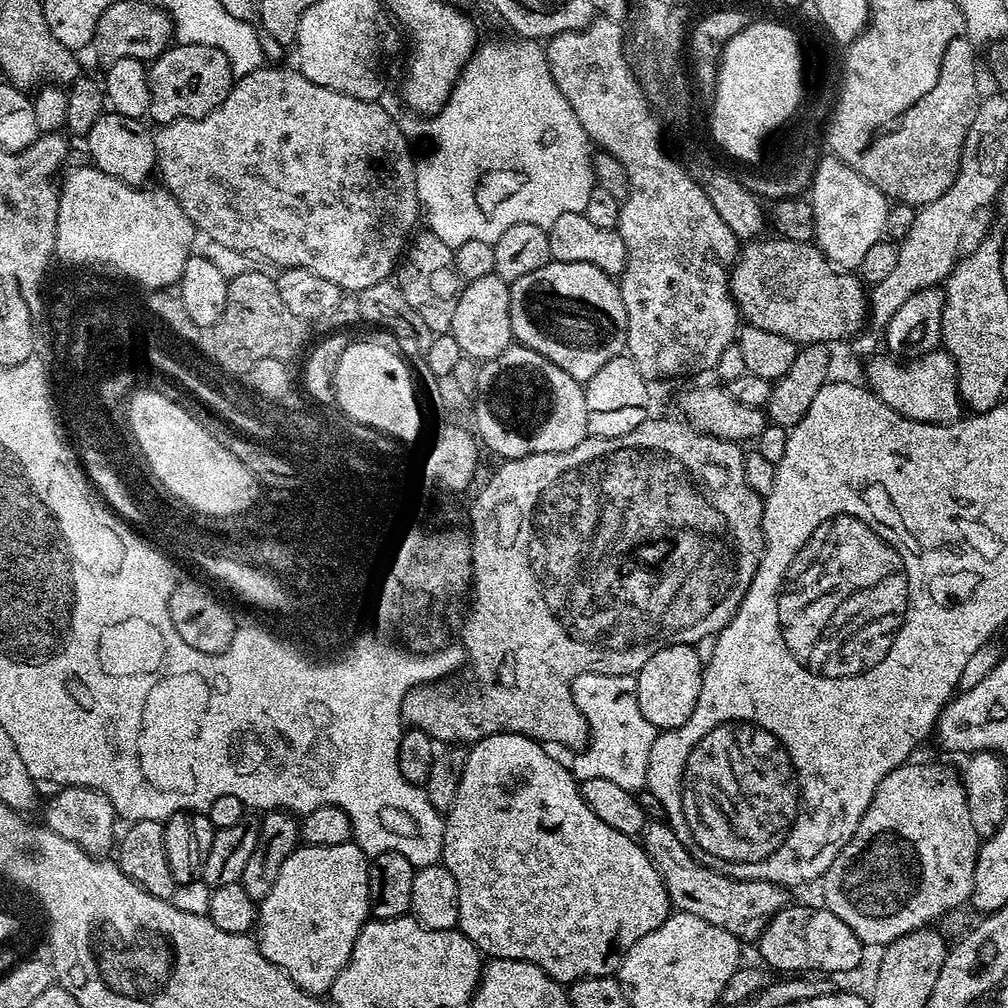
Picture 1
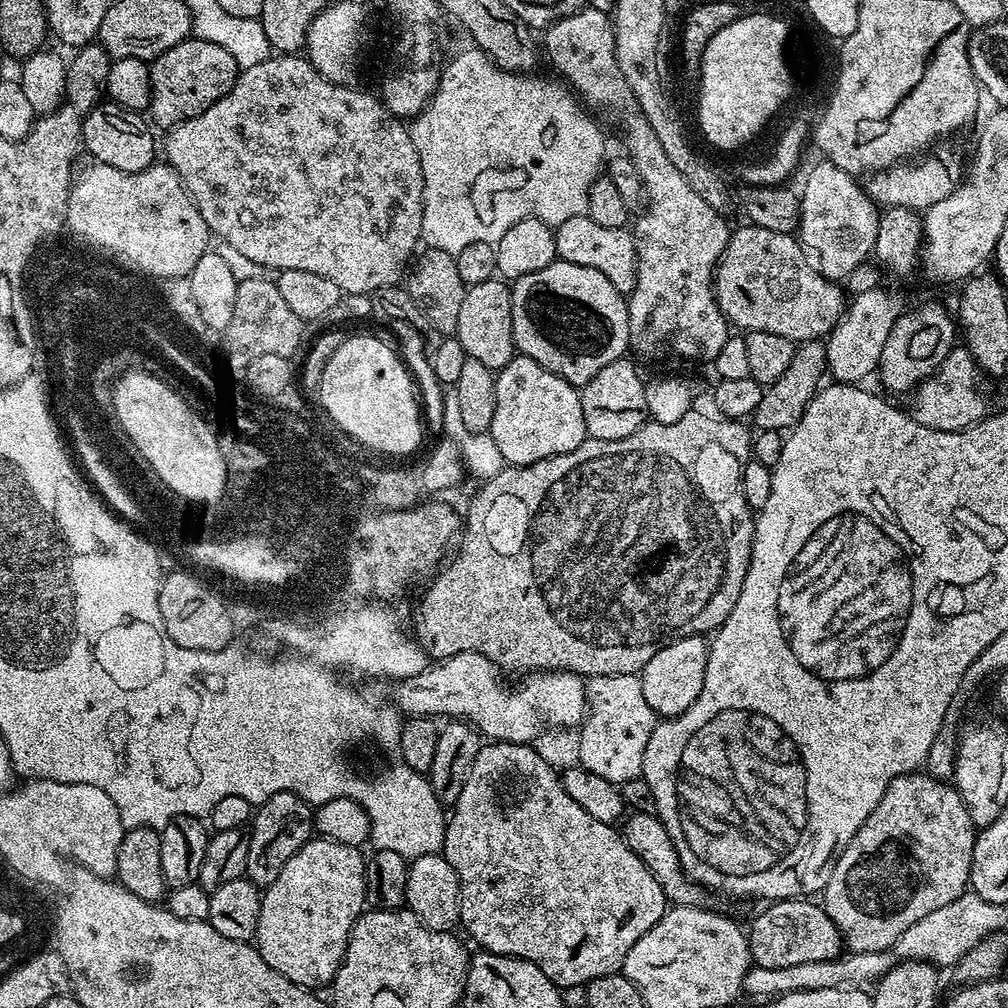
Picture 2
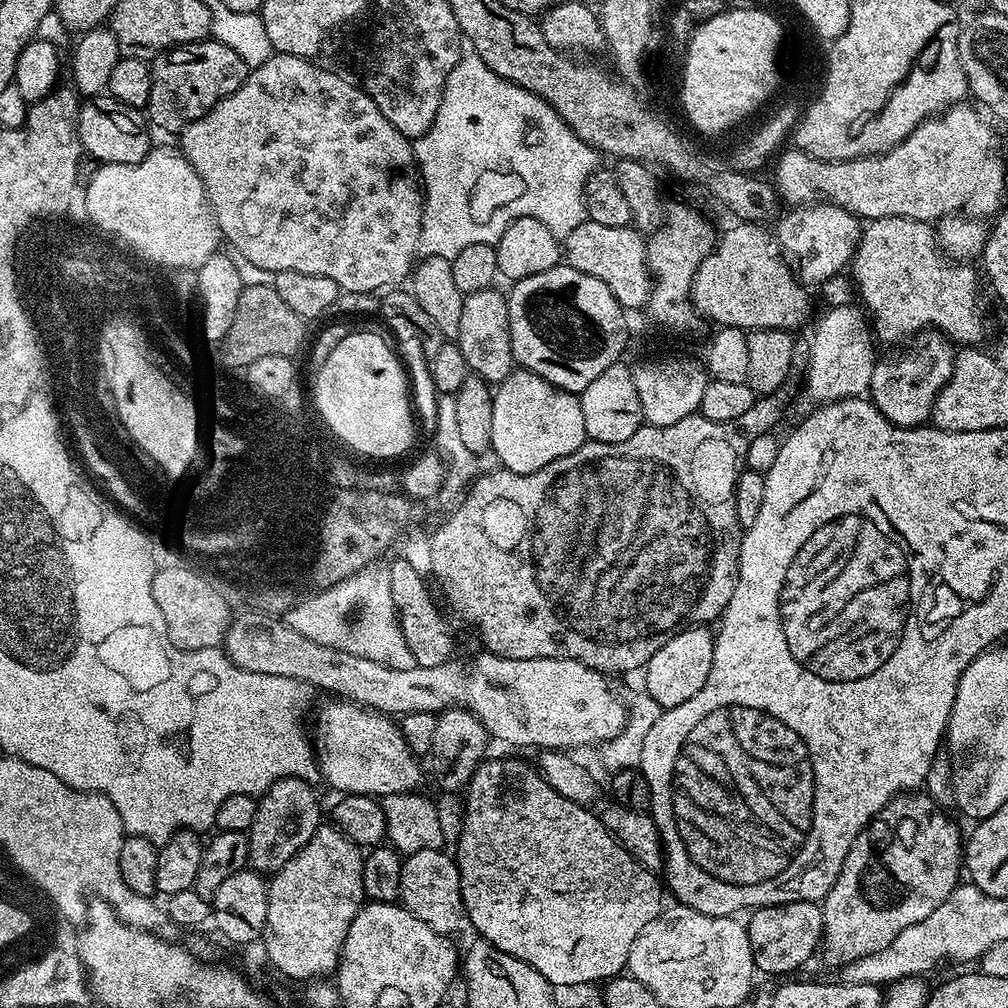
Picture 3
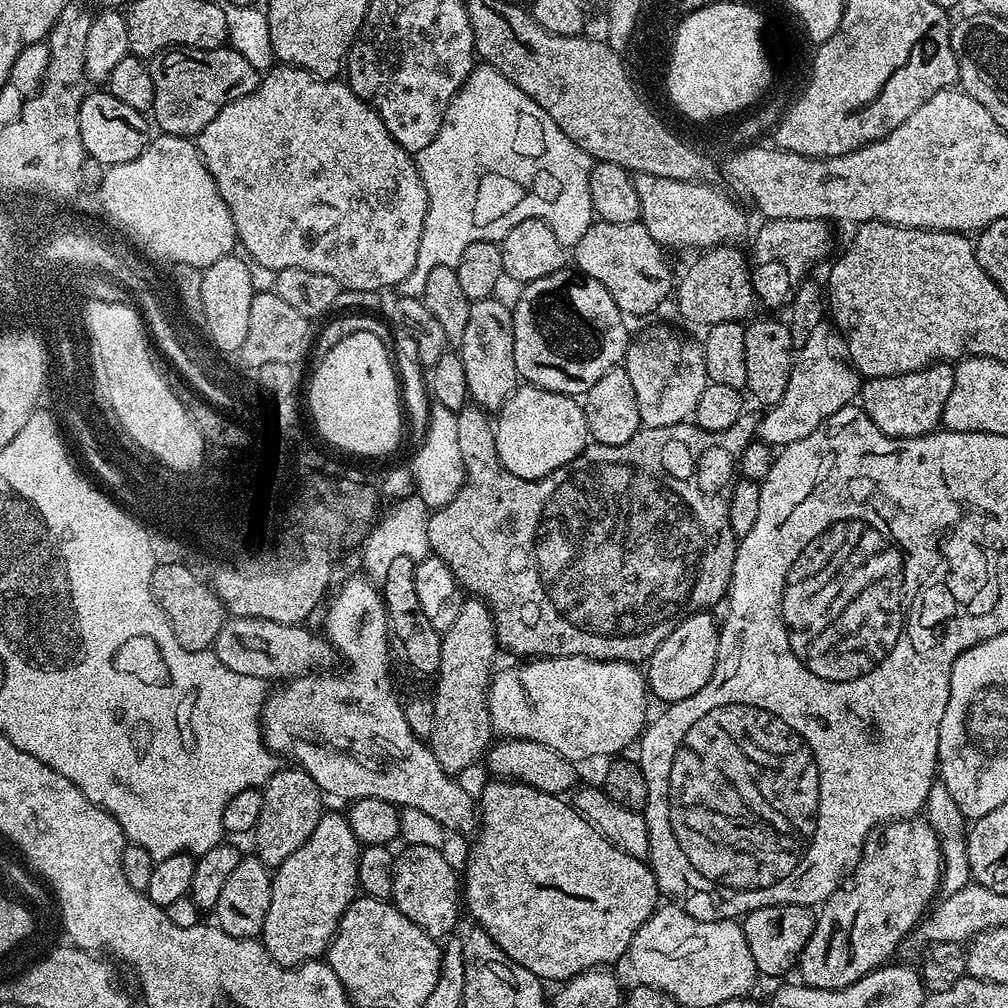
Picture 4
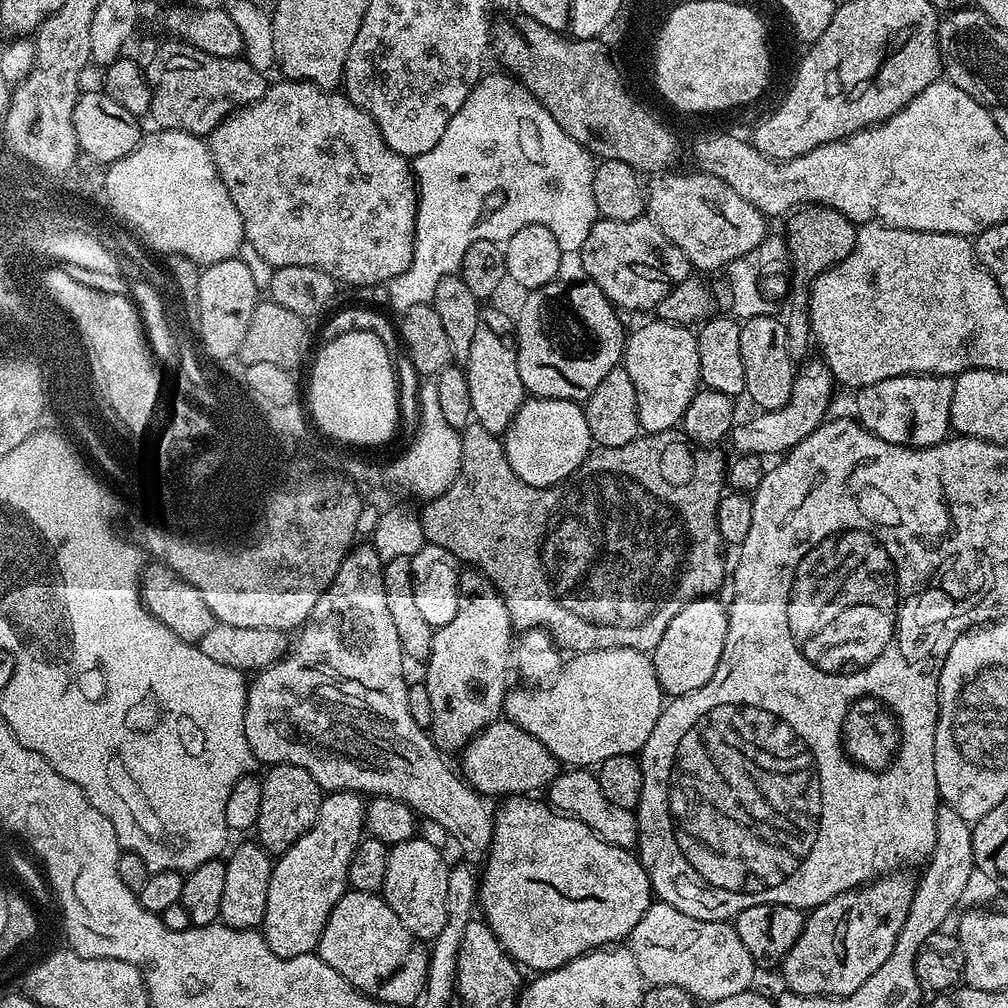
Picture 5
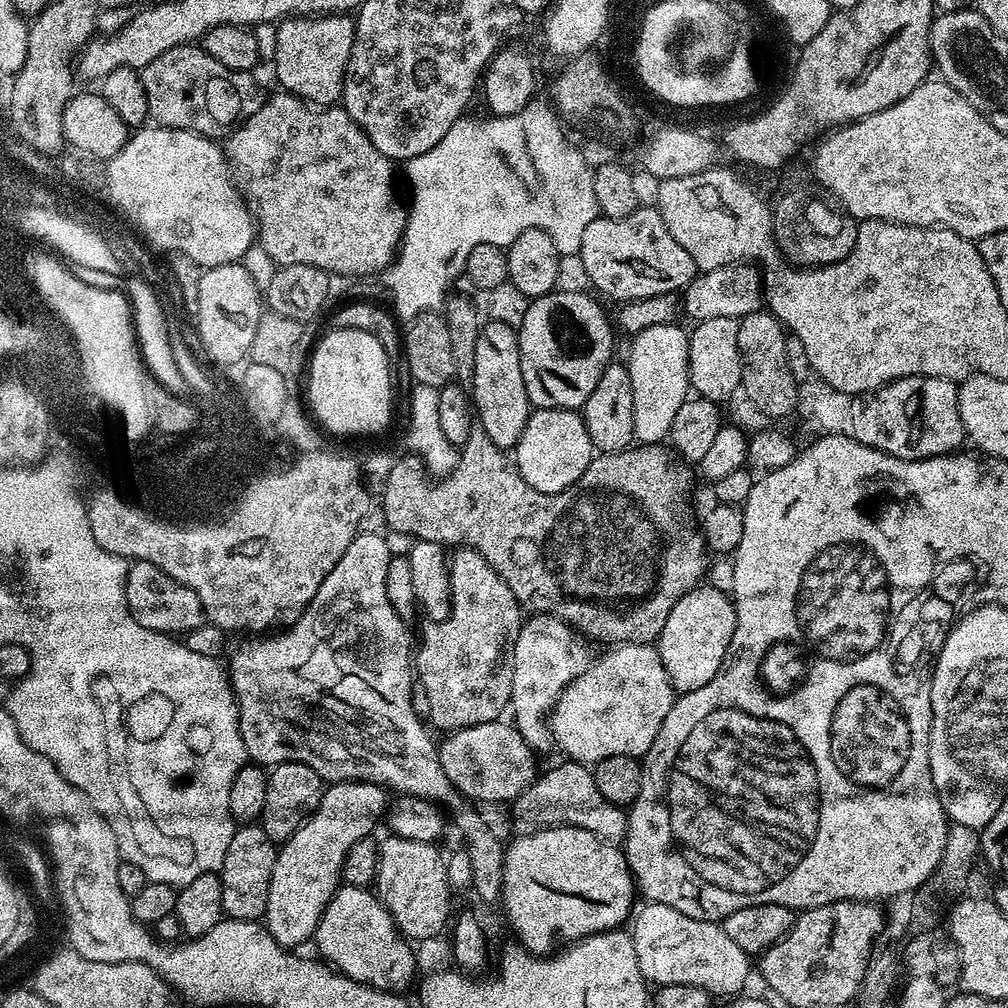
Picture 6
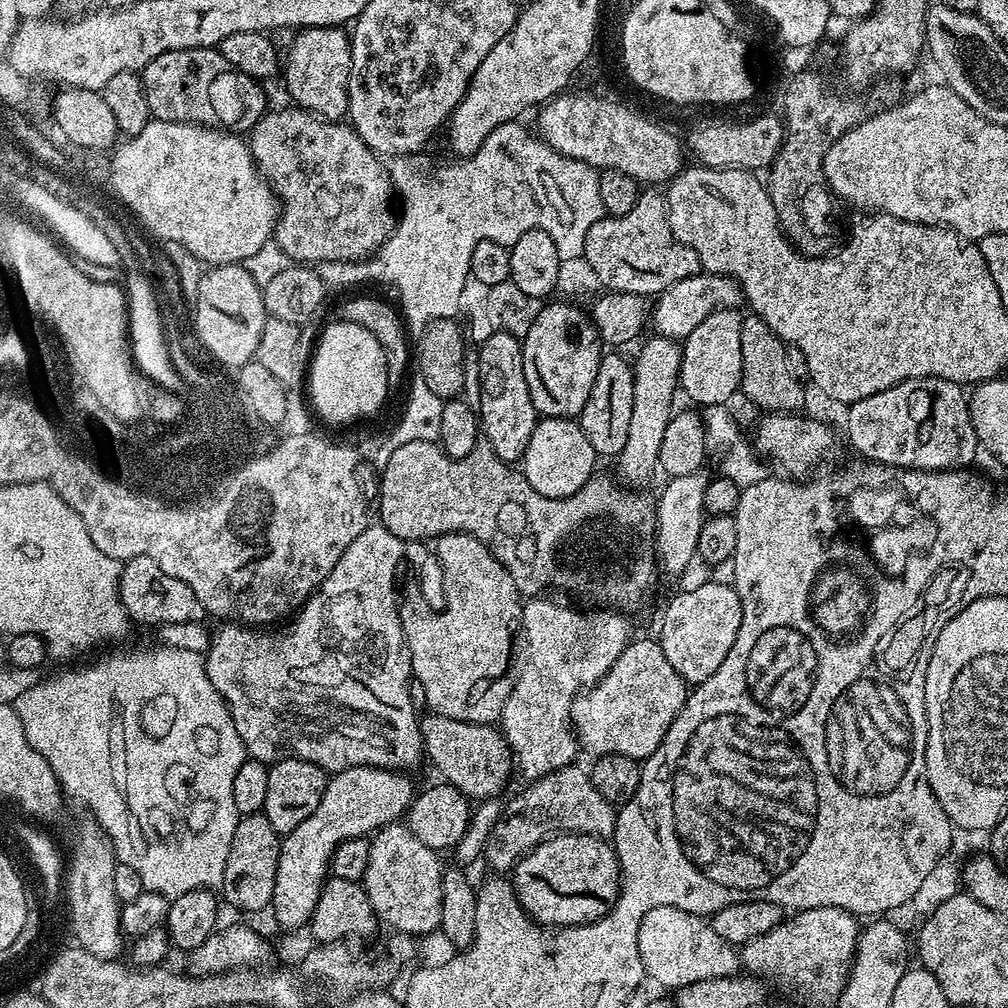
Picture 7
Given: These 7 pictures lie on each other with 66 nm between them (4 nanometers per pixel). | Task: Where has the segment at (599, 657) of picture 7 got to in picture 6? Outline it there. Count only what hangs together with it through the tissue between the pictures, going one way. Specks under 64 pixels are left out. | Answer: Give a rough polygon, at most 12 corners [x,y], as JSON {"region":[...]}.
{"region":[[532,614],[514,642],[510,712],[537,754],[547,718],[594,663],[581,633]]}

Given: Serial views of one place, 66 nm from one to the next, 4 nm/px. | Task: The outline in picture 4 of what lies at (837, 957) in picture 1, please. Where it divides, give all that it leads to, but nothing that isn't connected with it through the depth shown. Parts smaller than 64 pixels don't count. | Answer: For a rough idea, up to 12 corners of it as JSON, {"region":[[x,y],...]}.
{"region":[[771,904],[743,917],[761,977],[797,967],[816,916]]}

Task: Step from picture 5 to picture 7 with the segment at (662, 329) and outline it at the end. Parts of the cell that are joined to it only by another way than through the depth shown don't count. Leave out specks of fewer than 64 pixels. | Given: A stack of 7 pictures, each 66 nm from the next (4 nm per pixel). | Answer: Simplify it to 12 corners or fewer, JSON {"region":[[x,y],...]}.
{"region":[[653,335],[632,364],[617,477],[642,488],[674,414],[681,345]]}

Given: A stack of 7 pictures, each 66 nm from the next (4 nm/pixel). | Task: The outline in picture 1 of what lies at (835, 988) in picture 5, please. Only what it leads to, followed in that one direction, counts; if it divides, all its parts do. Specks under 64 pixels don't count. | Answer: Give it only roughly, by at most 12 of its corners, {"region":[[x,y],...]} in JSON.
{"region":[[909,762],[822,877],[866,946],[967,905],[961,773]]}

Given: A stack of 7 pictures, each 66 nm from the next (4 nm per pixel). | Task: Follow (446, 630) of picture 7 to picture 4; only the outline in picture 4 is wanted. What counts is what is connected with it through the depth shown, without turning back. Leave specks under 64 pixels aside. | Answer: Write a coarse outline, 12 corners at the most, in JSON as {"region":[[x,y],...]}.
{"region":[[465,599],[435,677],[438,766],[459,777],[493,743],[498,653],[487,603]]}

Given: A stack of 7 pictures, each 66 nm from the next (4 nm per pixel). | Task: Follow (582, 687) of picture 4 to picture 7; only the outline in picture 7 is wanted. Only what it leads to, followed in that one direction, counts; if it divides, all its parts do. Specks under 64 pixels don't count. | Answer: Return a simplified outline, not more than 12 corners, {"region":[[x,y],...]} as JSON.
{"region":[[633,639],[572,701],[579,747],[643,762],[688,700]]}

